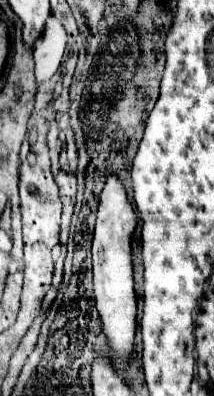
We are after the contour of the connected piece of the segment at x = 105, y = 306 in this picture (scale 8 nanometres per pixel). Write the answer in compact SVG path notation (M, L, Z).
M112 175L106 179L106 185L100 193L98 213L96 213L96 229L92 241L92 265L94 265L94 295L96 295L96 309L104 323L104 333L108 337L110 347L120 355L126 357L134 345L134 331L136 331L136 293L134 293L134 279L132 279L132 235L138 225L138 215L134 213L126 189L122 181Z

